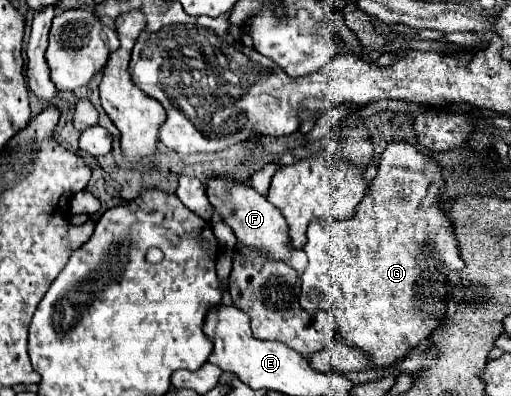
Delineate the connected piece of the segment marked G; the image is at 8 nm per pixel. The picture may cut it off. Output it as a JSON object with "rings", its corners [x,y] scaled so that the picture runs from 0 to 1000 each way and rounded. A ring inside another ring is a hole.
{"rings":[[[761,361],[757,376],[746,391],[746,412],[742,412],[742,432],[734,442],[734,452],[722,467],[722,487],[710,497],[710,508],[699,518],[695,543],[679,558],[609,558],[605,578],[601,578],[601,619],[597,619],[597,639],[605,649],[601,679],[589,694],[589,770],[593,780],[613,795],[616,785],[644,785],[659,816],[659,836],[671,851],[675,871],[695,876],[703,886],[710,886],[722,912],[726,912],[726,932],[757,932],[765,927],[773,912],[789,907],[804,881],[812,881],[828,856],[836,856],[871,806],[871,715],[875,715],[875,694],[883,684],[898,684],[906,679],[906,659],[898,659],[898,629],[890,619],[890,598],[883,598],[883,568],[875,568],[875,548],[867,548],[867,538],[859,538],[859,518],[851,518],[851,508],[859,508],[863,497],[863,477],[867,477],[867,447],[863,447],[863,427],[855,417],[851,402],[832,396],[828,386],[816,381],[812,366],[800,361]]]}

